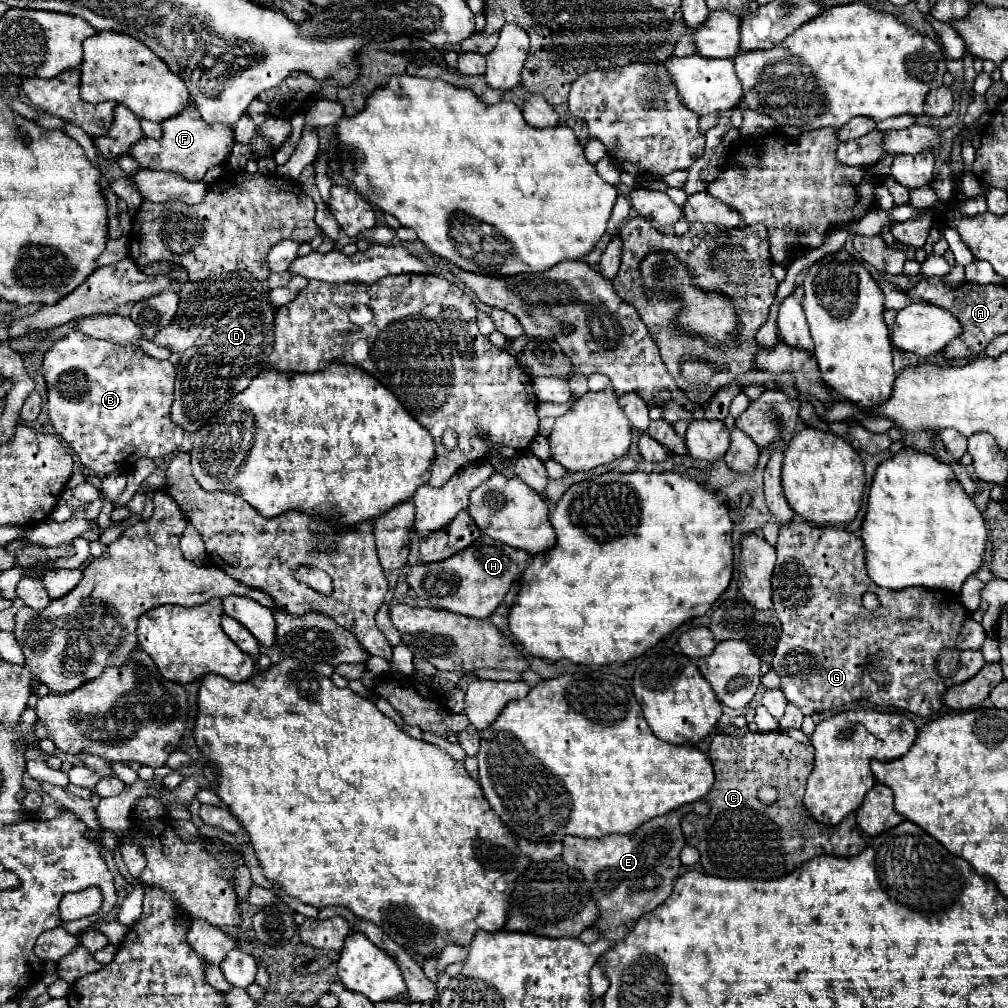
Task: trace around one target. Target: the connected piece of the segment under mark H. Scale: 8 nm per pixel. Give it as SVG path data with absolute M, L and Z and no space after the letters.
M482 536L480 540L476 540L476 544L472 544L472 548L462 550L450 560L442 560L438 564L410 566L408 586L420 598L428 600L432 608L486 620L504 602L504 596L510 590L512 582L520 576L520 572L526 570L526 560L528 554L524 550Z

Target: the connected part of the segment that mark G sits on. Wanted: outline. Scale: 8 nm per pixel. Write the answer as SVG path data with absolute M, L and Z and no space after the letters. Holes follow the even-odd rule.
M796 520L780 528L776 544L776 568L772 578L774 612L780 620L780 642L774 652L772 668L782 678L782 692L790 704L796 704L804 716L830 710L840 704L868 700L876 706L892 706L900 712L932 716L942 708L942 696L952 684L970 680L984 664L982 652L966 650L960 654L960 670L954 678L942 678L936 670L936 658L944 648L954 648L964 620L970 616L960 596L954 592L934 592L928 588L908 588L906 592L886 592L874 584L866 572L864 542L844 528L816 528ZM872 590L880 598L880 608L866 614L862 594Z

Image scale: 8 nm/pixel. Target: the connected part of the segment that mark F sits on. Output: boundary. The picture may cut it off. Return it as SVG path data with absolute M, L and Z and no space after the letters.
M188 104L178 116L162 122L162 138L142 138L134 144L130 156L134 156L142 168L168 170L186 176L188 180L202 180L204 174L230 158L234 144L234 130L228 124L204 124L194 104Z

